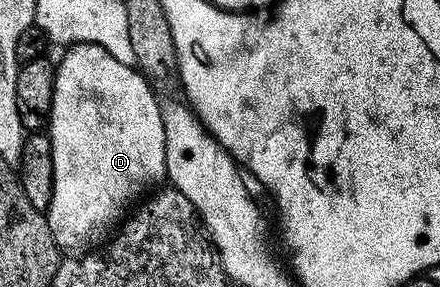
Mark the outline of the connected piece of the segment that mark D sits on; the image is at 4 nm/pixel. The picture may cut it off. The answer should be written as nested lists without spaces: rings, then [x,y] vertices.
[[[97,41],[78,42],[68,47],[62,54],[65,55],[62,56],[61,63],[58,61],[55,66],[53,76],[53,99],[51,100],[51,112],[49,113],[47,123],[47,133],[51,140],[51,160],[53,161],[53,191],[51,192],[51,204],[47,211],[47,217],[49,227],[51,228],[51,236],[57,241],[58,247],[65,249],[66,246],[66,248],[69,249],[66,251],[77,252],[82,248],[96,247],[93,245],[95,245],[101,237],[104,239],[106,235],[126,217],[130,207],[132,207],[146,191],[156,187],[158,185],[158,183],[156,184],[157,181],[162,181],[162,179],[165,178],[165,137],[163,136],[161,102],[159,98],[153,95],[151,88],[153,86],[151,85],[150,79],[142,74],[139,69],[123,64],[119,60],[115,60],[115,56],[111,56],[111,52],[107,52],[107,48],[100,46]]]

